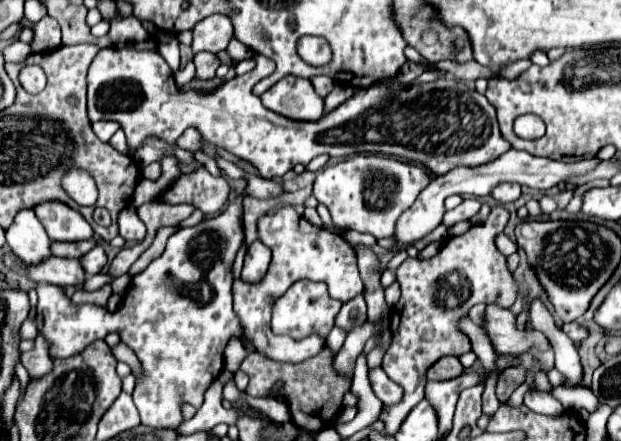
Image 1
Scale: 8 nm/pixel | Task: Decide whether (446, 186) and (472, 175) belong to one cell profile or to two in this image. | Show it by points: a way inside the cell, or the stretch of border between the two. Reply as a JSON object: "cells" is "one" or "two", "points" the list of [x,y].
{"cells":"one","points":[[461,185]]}

